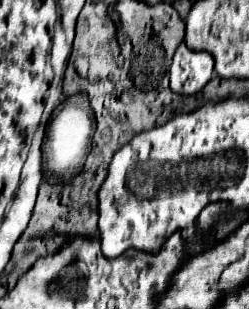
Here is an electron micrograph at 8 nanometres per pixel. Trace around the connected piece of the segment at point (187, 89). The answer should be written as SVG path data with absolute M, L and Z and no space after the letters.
M181 43L169 69L169 87L181 95L201 91L213 77L213 57L205 51L191 51Z

